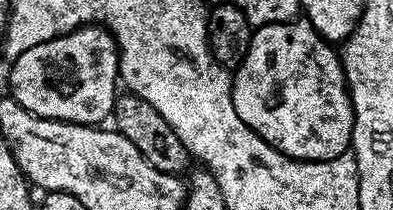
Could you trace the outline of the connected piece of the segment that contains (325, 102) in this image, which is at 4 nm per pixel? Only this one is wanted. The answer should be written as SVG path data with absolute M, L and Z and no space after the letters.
M306 19L283 21L282 23L274 23L273 25L262 25L253 32L250 39L250 47L246 51L246 59L242 59L242 63L234 70L232 78L232 102L234 103L234 111L238 111L238 119L242 119L242 123L246 123L246 127L253 129L267 145L273 145L277 151L285 153L287 157L291 157L297 161L329 161L338 155L349 152L352 143L352 124L356 122L352 114L352 99L348 82L344 79L341 54L337 50L335 53L332 49L335 48L329 42L325 41L318 30Z

